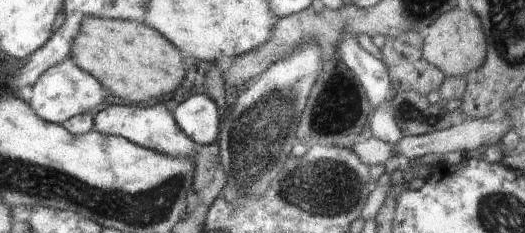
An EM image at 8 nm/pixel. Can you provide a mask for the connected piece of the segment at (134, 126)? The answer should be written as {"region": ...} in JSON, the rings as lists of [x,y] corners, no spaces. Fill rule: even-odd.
{"region":[[[163,104],[155,106],[110,105],[95,114],[94,129],[105,136],[122,136],[147,150],[171,156],[171,158],[194,158],[196,143],[177,126],[172,112]]]}

